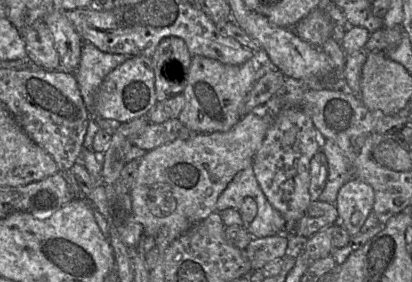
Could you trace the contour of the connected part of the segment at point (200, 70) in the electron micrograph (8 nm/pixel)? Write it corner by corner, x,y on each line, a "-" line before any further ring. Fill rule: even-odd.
260,55
241,65
223,64
204,56
192,56
188,82
183,91
185,104
179,120
194,133
225,132
243,117
246,95
255,82
253,63
261,61

